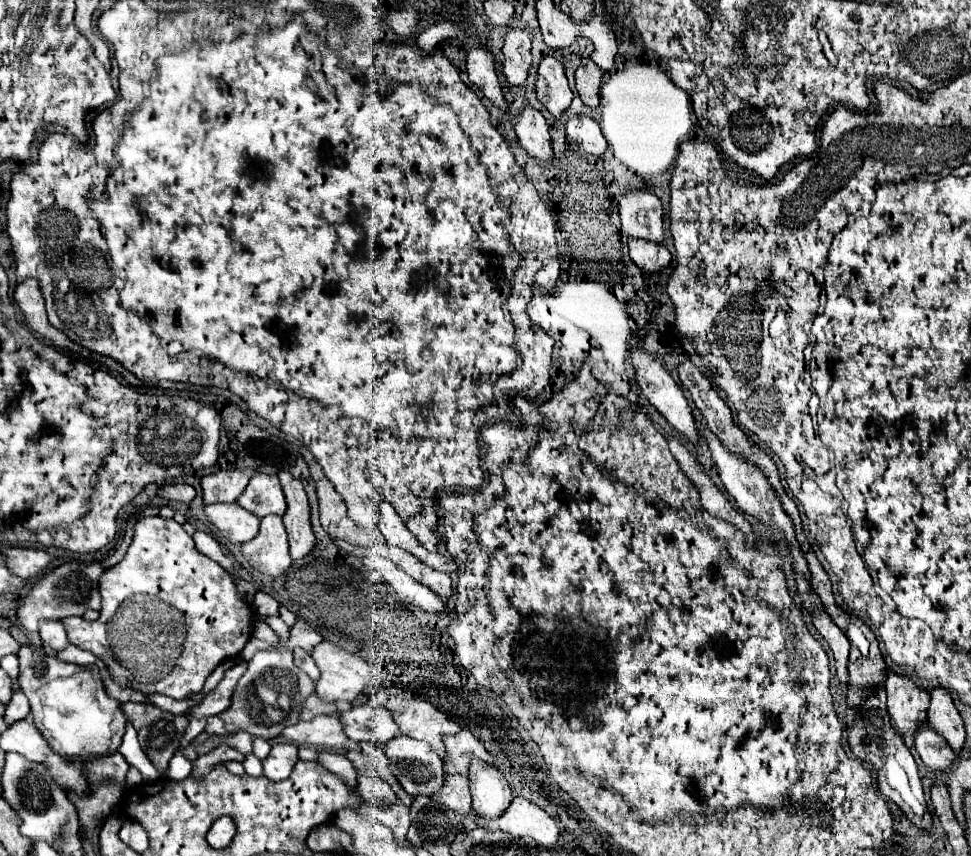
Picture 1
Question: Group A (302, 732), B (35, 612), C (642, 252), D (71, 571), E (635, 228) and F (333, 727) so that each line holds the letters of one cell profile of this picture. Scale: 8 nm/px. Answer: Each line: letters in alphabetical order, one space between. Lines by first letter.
A F
B D
C
E

